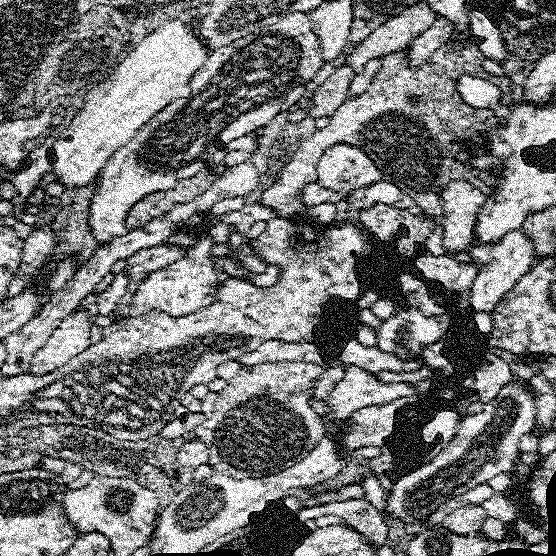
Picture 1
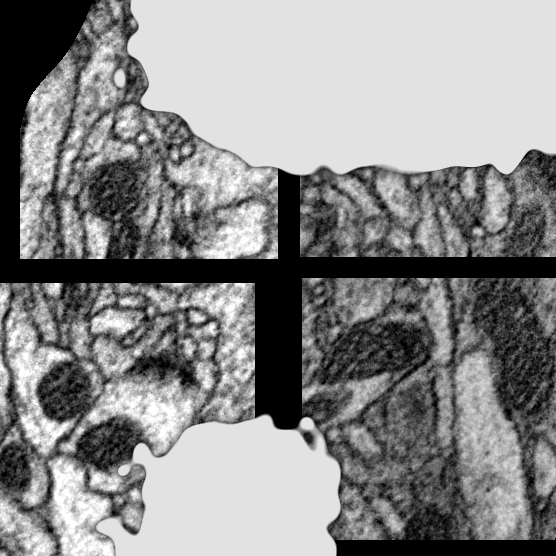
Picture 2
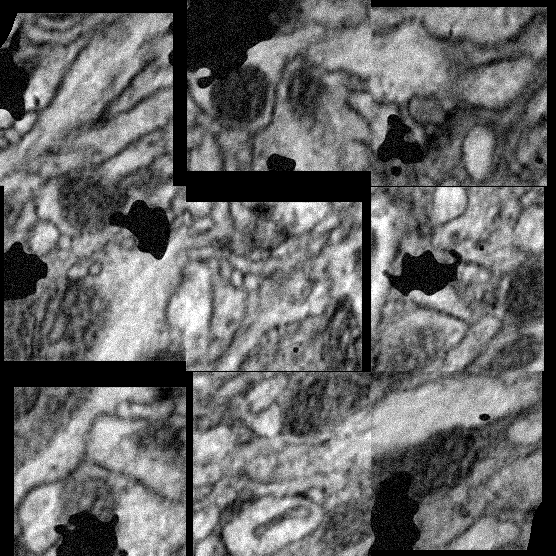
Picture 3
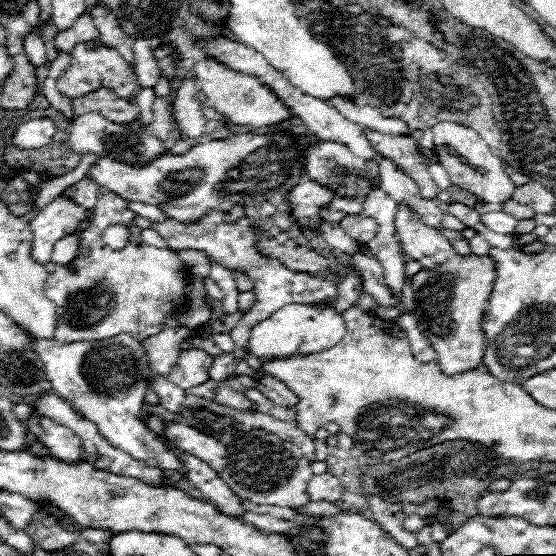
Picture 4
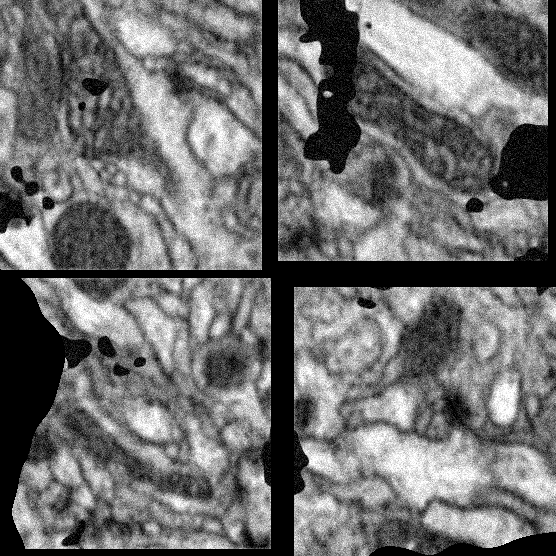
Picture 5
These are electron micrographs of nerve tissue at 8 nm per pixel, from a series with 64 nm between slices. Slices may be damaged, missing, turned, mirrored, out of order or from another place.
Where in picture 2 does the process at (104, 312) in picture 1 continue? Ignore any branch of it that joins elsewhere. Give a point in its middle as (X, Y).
(359, 293)

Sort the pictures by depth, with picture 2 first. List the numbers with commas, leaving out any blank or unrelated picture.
2, 4, 3, 5, 1

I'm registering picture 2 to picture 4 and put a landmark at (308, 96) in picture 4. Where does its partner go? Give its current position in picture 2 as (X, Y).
(450, 360)

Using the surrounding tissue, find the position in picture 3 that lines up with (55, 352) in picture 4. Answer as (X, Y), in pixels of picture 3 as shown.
(282, 51)

